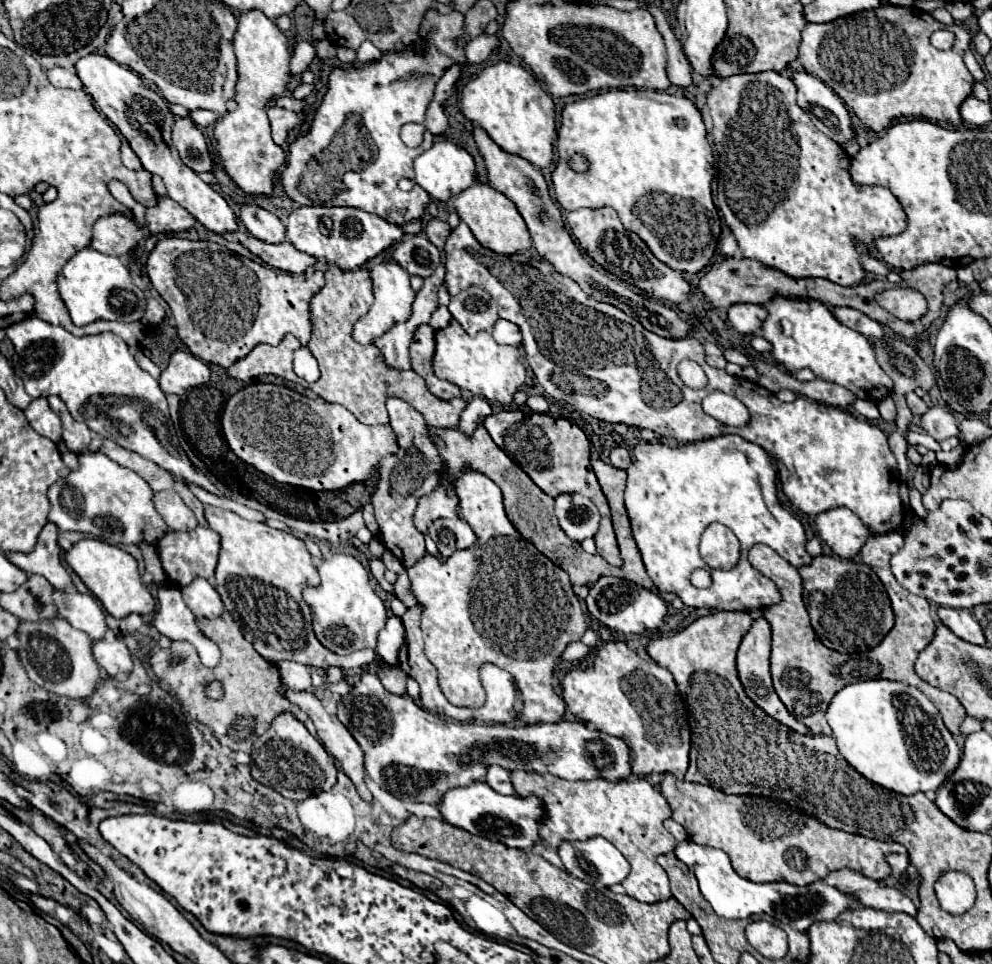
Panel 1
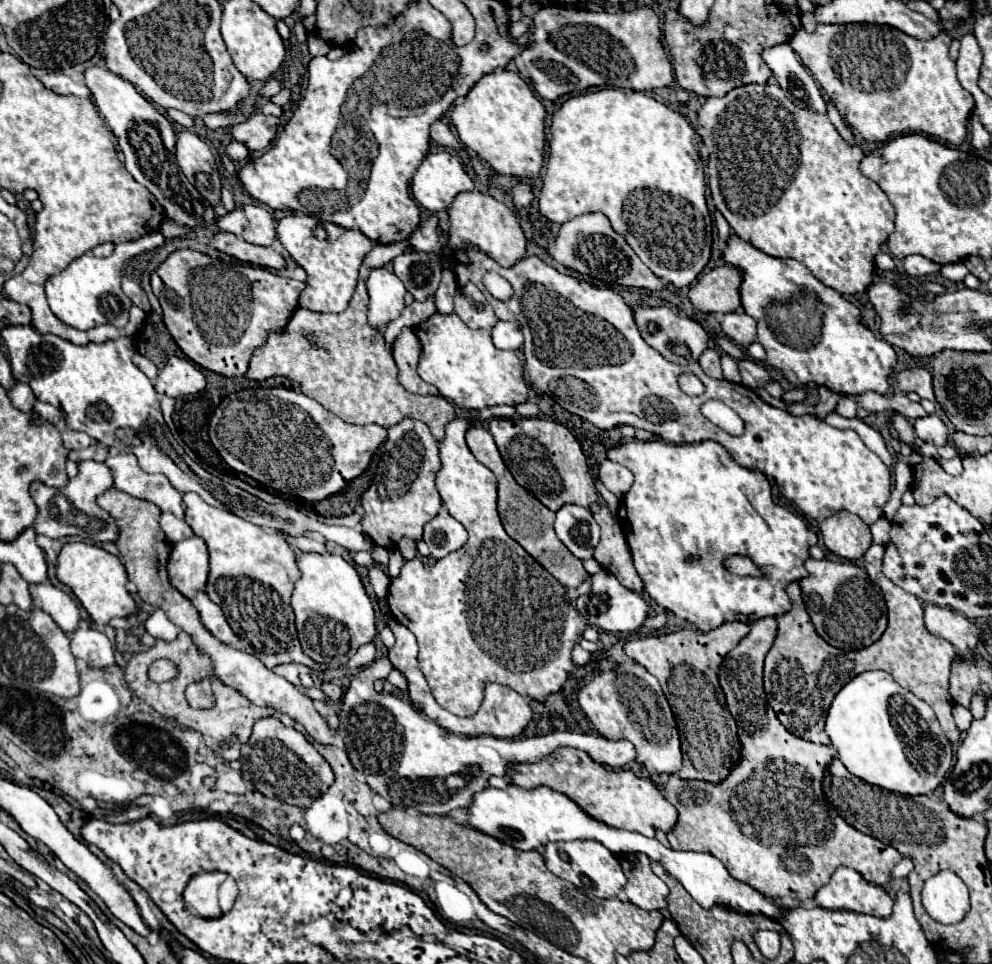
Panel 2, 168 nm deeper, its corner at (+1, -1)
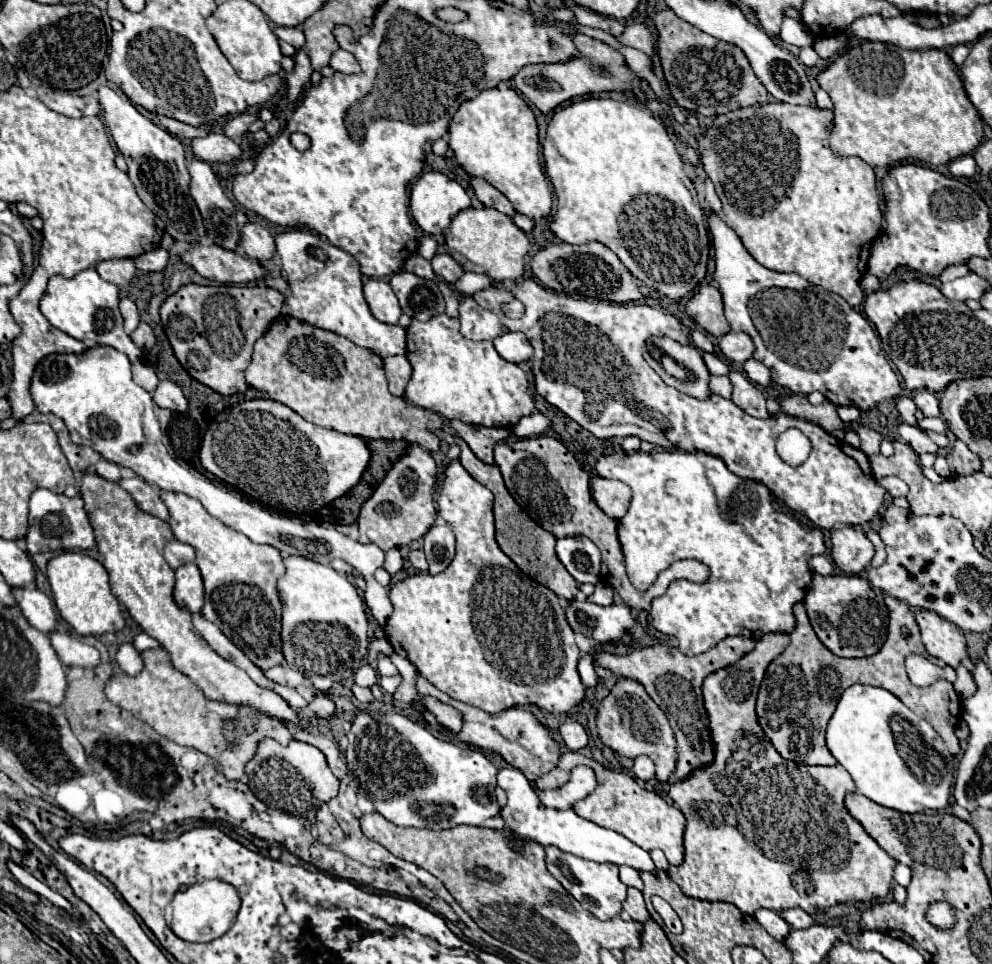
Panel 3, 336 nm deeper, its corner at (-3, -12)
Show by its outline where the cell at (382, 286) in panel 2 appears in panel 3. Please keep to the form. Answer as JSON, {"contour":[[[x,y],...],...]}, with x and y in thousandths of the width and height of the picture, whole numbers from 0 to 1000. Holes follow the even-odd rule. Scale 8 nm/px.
{"contour":[[[373,289],[367,294],[367,308],[373,316],[375,327],[385,335],[401,335],[405,321],[401,314],[401,308],[397,306],[393,294],[385,289]]]}

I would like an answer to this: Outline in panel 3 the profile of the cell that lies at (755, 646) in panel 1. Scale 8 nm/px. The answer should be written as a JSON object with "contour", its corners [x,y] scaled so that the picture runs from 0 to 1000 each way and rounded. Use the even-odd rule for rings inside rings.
{"contour":[[[772,657],[762,665],[760,675],[710,704],[710,733],[716,742],[722,789],[710,796],[710,800],[700,800],[692,810],[679,812],[673,821],[692,848],[690,893],[673,901],[675,912],[683,916],[694,930],[732,935],[752,949],[760,949],[768,941],[778,945],[806,941],[823,949],[843,937],[885,935],[897,926],[903,901],[903,891],[899,891],[851,837],[851,825],[863,818],[855,800],[847,794],[804,794],[790,787],[764,750],[762,723],[768,702],[772,692],[794,667],[794,657]],[[730,804],[732,823],[724,816]]]}

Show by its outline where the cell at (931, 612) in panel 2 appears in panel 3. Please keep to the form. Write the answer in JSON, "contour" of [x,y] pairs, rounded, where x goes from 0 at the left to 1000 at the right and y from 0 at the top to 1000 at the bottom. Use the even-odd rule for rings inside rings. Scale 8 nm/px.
{"contour":[[[927,634],[921,640],[927,648],[929,667],[940,682],[946,682],[960,692],[966,692],[978,682],[972,657],[962,646],[950,642],[942,634]]]}

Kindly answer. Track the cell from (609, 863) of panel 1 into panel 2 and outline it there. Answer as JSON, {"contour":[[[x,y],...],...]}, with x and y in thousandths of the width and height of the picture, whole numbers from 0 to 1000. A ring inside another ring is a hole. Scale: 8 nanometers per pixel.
{"contour":[[[581,871],[581,873],[556,873],[550,876],[548,884],[550,898],[556,907],[560,907],[567,913],[577,915],[581,921],[591,925],[593,929],[601,932],[621,932],[621,927],[629,921],[631,909],[627,905],[625,892],[613,884],[607,876],[597,871]]]}

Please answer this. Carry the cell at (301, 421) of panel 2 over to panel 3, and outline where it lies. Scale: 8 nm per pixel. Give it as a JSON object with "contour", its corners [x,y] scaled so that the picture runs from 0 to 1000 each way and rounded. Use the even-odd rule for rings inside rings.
{"contour":[[[254,414],[220,428],[210,443],[202,466],[202,480],[208,489],[238,505],[250,518],[290,534],[315,532],[351,511],[363,499],[373,474],[375,468],[367,455],[310,439],[292,422],[276,414]]]}

